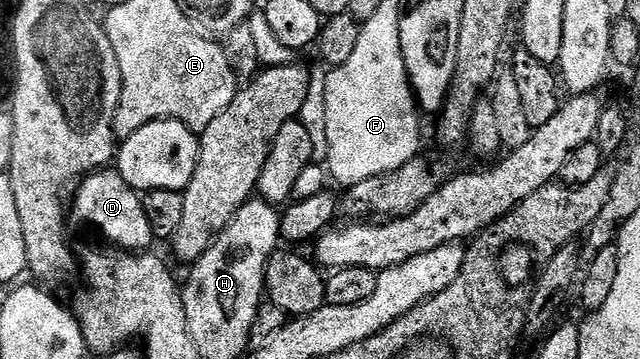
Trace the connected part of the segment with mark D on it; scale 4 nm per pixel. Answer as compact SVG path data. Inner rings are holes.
M102 168L85 175L76 187L71 198L71 214L81 222L90 222L103 237L106 243L118 250L145 252L154 245L151 223L147 221L147 212L143 212L141 194L123 180L116 169Z

